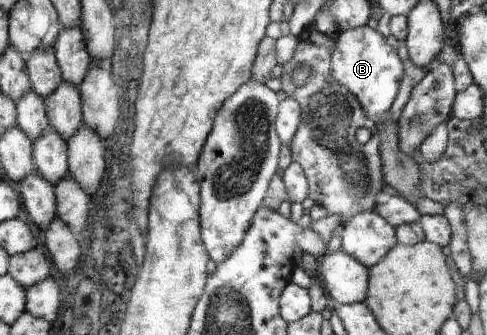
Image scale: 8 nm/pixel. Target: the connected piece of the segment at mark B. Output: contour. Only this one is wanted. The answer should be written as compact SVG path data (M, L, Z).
M369 26L341 31L335 39L331 69L335 82L353 92L371 120L379 122L383 114L391 108L403 78L403 62L397 56L398 50L391 47L380 32Z

